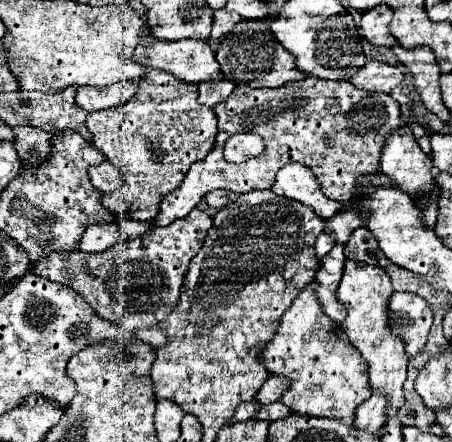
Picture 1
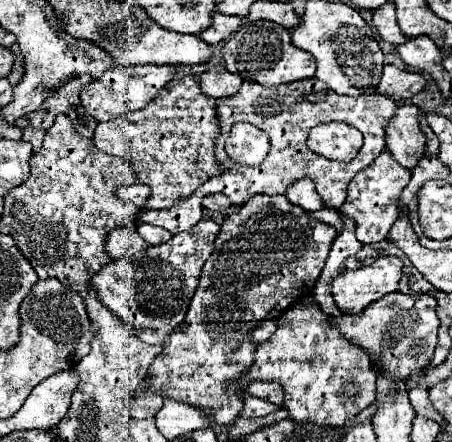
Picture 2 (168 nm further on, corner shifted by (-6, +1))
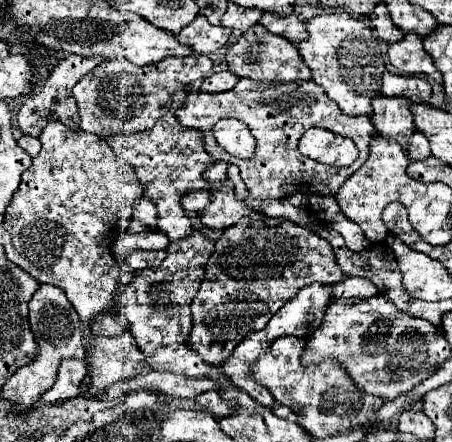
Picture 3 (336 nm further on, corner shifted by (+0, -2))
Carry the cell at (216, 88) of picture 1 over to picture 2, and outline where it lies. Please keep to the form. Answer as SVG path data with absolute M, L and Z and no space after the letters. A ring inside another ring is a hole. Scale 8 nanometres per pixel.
M214 66L206 72L202 72L200 76L200 88L206 96L212 98L224 98L224 96L232 96L238 92L242 84L242 78L228 72L224 66Z

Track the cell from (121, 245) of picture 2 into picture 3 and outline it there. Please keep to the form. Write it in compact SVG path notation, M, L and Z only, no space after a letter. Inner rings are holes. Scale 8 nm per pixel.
M136 251L128 257L128 267L132 267L134 271L154 269L160 267L164 259L166 259L166 251Z

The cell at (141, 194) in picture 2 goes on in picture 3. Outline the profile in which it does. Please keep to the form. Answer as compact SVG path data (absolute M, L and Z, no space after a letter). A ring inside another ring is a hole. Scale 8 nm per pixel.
M142 197L142 199L138 199L138 201L134 203L134 213L132 213L132 217L134 217L140 225L144 225L144 227L148 227L148 229L158 229L158 213L156 213L156 207L154 207L154 203L150 203L150 199L146 199L146 197Z

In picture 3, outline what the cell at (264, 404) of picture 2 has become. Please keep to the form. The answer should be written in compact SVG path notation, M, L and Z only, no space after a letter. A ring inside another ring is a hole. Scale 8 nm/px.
M206 391L206 393L198 395L198 397L196 397L196 403L198 403L202 409L214 413L216 417L226 417L226 415L230 415L230 409L232 409L230 403L226 403L224 399L220 399L220 395L218 395L216 391Z

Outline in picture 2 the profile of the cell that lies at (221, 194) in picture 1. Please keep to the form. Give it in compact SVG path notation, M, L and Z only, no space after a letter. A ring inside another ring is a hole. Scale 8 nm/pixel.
M218 192L218 194L206 196L204 202L202 202L202 206L208 208L208 210L214 210L214 212L224 212L224 210L230 206L230 202L228 202L228 198L226 198L224 194Z

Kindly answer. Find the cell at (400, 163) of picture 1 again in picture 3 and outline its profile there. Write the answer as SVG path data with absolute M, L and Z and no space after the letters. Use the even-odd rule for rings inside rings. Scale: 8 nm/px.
M376 95L372 99L371 118L378 135L394 139L406 149L408 137L414 133L410 103L406 97L384 97Z

